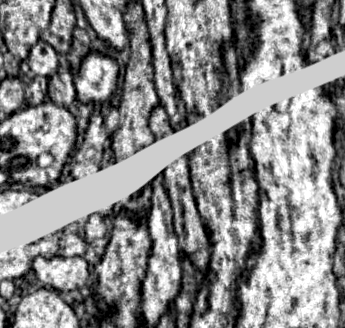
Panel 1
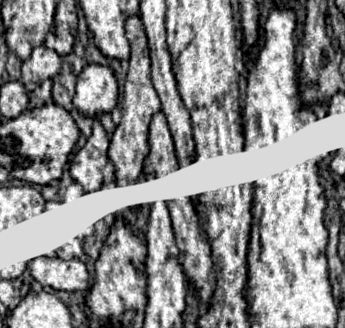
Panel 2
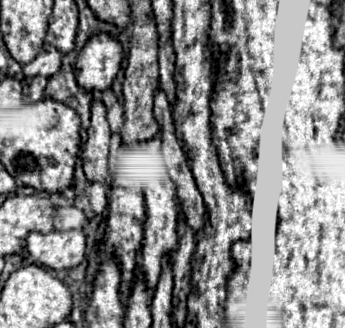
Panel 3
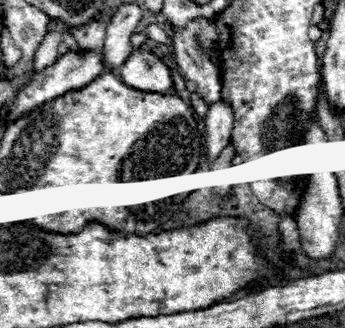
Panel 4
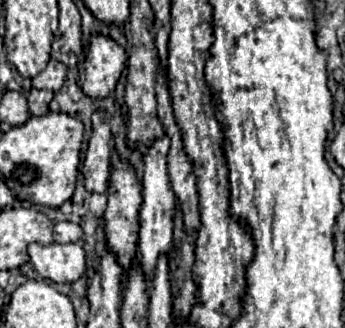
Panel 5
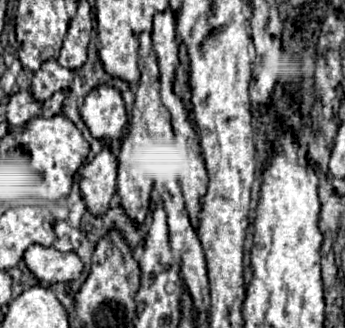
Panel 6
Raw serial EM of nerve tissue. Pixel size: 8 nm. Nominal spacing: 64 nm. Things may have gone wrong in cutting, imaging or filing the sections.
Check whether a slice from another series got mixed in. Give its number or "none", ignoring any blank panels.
4

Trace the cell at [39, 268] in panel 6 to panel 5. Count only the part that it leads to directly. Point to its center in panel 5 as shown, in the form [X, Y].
[59, 263]

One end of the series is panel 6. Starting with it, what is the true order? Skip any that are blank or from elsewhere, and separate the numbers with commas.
6, 2, 1, 3, 5

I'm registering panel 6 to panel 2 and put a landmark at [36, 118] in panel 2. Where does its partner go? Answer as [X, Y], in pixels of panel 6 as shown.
[44, 128]

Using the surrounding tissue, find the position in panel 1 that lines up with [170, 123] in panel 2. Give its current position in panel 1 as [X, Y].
[170, 126]

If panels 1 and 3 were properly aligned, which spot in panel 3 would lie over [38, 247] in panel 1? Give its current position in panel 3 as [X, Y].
[34, 221]

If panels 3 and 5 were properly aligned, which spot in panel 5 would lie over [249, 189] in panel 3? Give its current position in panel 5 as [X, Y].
[251, 205]

